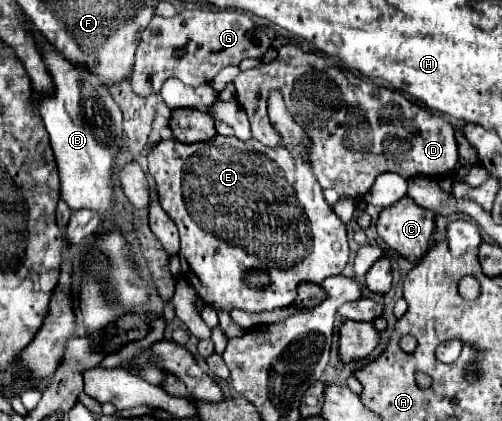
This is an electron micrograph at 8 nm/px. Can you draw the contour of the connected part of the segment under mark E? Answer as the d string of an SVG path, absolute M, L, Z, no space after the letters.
M280 93L270 95L268 113L284 139L284 145L278 149L264 147L256 141L244 143L236 137L218 135L206 143L160 141L148 153L148 173L158 185L160 205L180 233L180 269L182 273L192 273L190 281L198 297L214 309L260 313L290 307L296 299L298 283L322 283L326 277L340 275L348 263L346 225L326 203L322 187L314 181L310 167L300 157L300 151L310 143L304 129L288 115Z

